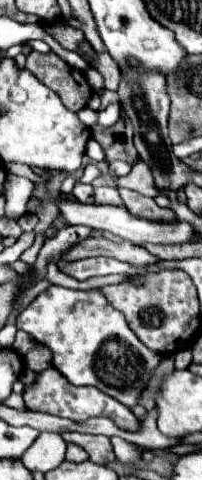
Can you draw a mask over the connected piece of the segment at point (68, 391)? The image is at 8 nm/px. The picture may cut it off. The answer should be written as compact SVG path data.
M46 368L46 370L38 372L34 384L26 386L22 396L24 396L26 408L34 410L34 412L48 412L48 414L54 414L60 418L70 418L74 422L84 422L92 416L106 416L124 430L138 430L138 426L140 426L140 420L124 404L120 404L112 396L108 396L92 386L70 384L68 380L64 380L64 376L60 376L60 372L56 372L56 368Z

